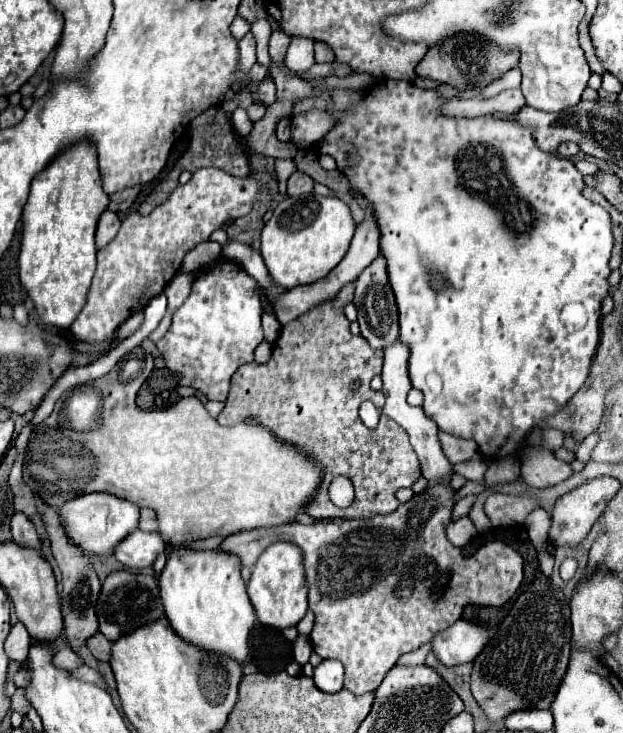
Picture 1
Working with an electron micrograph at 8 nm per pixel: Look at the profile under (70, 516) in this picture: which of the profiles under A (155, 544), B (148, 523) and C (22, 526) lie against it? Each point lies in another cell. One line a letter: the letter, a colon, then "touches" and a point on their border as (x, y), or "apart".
A: touches (123, 539)
B: touches (139, 518)
C: apart

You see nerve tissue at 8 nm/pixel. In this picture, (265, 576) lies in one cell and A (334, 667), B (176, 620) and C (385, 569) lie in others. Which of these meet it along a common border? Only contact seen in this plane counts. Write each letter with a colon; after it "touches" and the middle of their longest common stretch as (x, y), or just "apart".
A: apart
B: touches (251, 602)
C: touches (302, 563)

